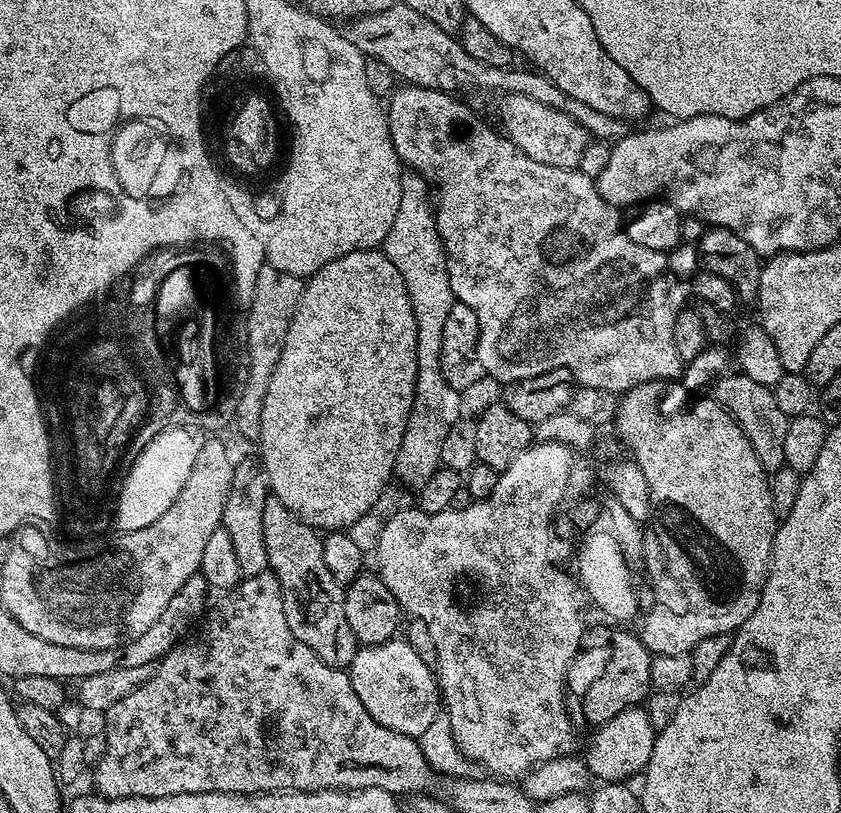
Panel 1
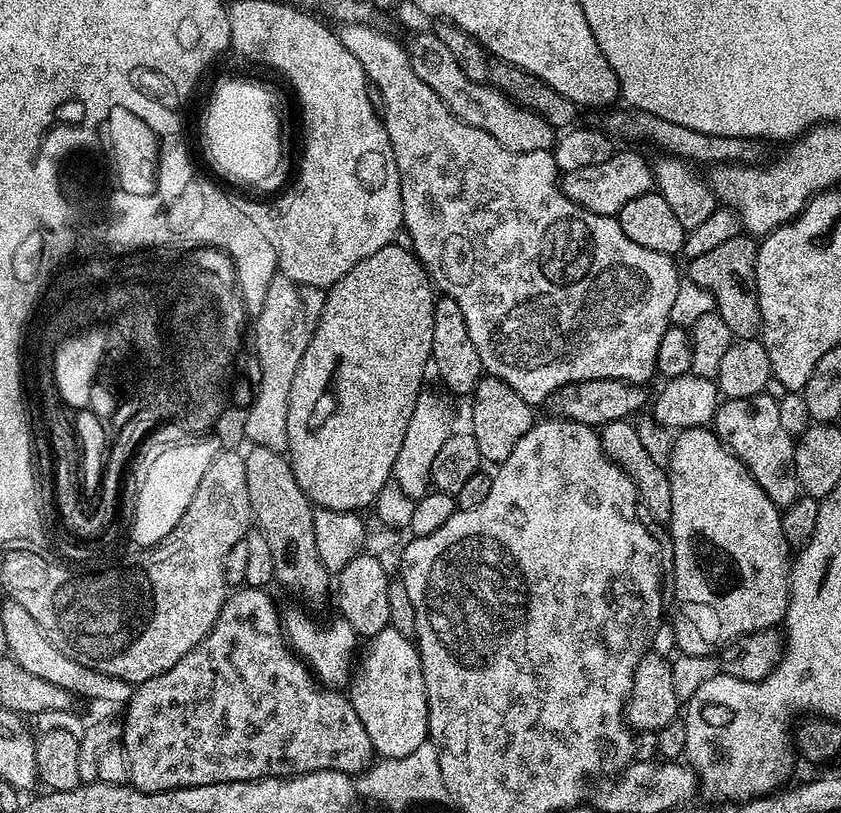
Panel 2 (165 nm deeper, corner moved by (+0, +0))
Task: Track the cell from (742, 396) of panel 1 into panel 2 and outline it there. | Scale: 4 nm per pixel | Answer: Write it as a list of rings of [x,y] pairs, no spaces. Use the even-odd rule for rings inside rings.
[[[763,390],[748,397],[724,398],[717,403],[711,427],[724,447],[750,470],[754,482],[766,490],[770,502],[783,510],[792,505],[801,495],[798,474],[794,470],[794,437],[782,427],[780,402]]]

